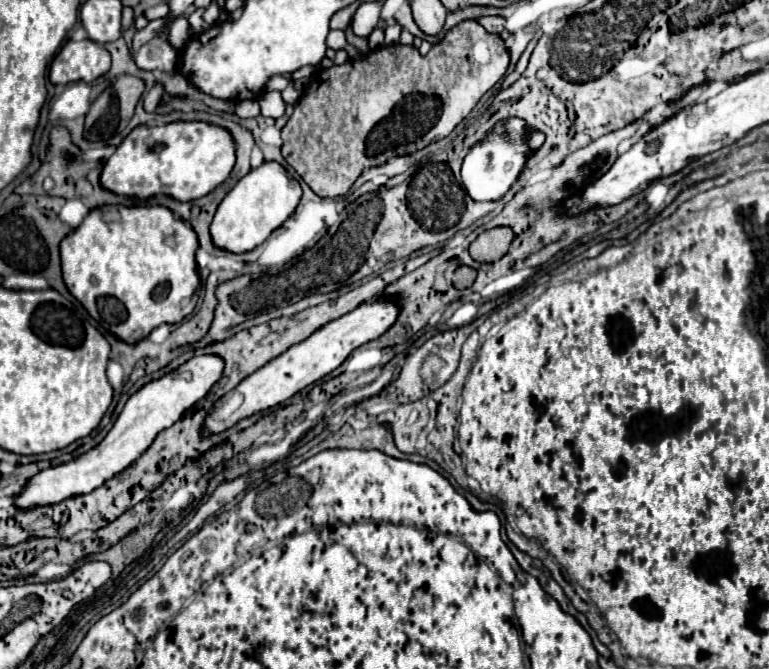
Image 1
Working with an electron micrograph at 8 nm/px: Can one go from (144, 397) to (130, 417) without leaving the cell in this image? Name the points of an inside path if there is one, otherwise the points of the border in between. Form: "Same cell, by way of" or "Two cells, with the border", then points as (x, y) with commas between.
Same cell, by way of (132, 405)

